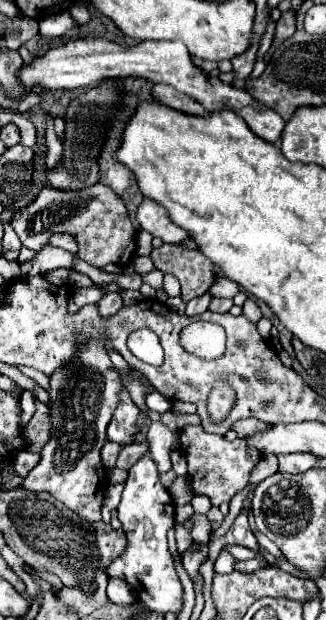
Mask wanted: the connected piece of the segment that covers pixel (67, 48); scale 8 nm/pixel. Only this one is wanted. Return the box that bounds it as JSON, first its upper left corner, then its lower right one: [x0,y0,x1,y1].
[17,38,285,142]

